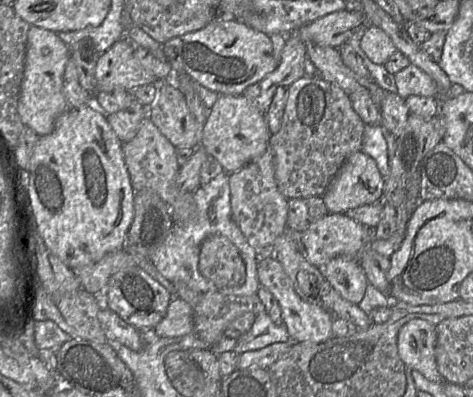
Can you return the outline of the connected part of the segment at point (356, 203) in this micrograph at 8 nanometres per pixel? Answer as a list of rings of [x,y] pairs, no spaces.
[[[360,150],[347,158],[322,199],[329,213],[345,214],[350,209],[380,202],[384,184],[375,160]]]

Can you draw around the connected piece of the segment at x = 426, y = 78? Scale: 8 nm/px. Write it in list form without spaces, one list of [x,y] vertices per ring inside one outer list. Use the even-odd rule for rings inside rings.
[[[409,64],[394,76],[396,93],[404,99],[410,96],[440,97],[434,79],[413,64]]]

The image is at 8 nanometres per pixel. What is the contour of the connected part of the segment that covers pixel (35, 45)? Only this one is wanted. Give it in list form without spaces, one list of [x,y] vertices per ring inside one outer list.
[[[36,26],[29,28],[17,110],[23,124],[39,136],[50,134],[57,117],[69,108],[63,92],[63,77],[70,57],[71,49],[58,33]]]

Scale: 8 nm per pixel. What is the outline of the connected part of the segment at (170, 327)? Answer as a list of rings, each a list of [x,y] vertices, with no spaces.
[[[173,298],[166,315],[152,329],[159,337],[181,337],[194,333],[194,310],[184,300]]]

